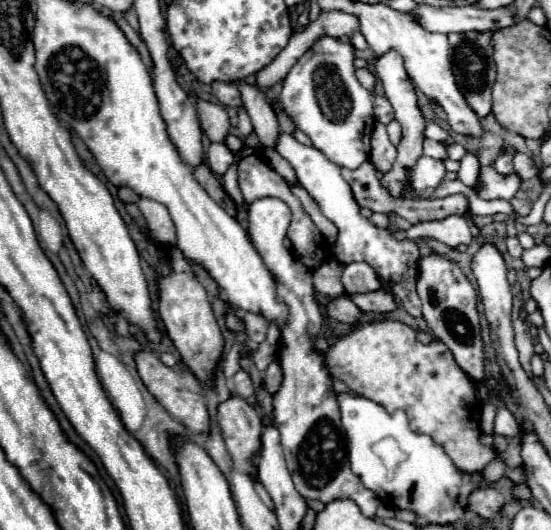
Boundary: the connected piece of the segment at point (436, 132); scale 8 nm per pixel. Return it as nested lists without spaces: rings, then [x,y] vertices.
[[[426,120],[424,136],[430,138],[430,140],[438,140],[438,142],[442,142],[442,144],[452,144],[452,142],[454,142],[454,138],[452,138],[444,128],[440,128],[436,122],[432,122],[432,120]]]

